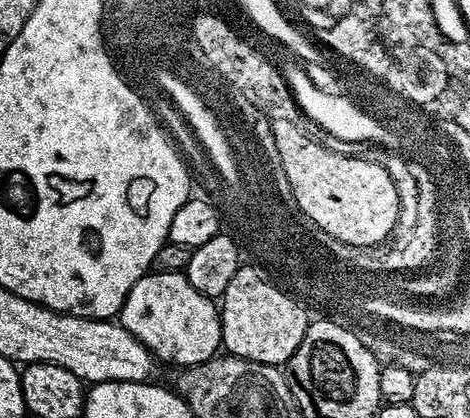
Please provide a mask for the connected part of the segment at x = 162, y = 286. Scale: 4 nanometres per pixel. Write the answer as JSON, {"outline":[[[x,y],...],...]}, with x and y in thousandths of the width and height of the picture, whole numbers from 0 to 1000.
{"outline":[[[315,651],[272,699],[255,778],[315,830],[338,868],[364,866],[370,880],[426,876],[466,844],[472,828],[468,742],[409,679],[387,651]]]}

